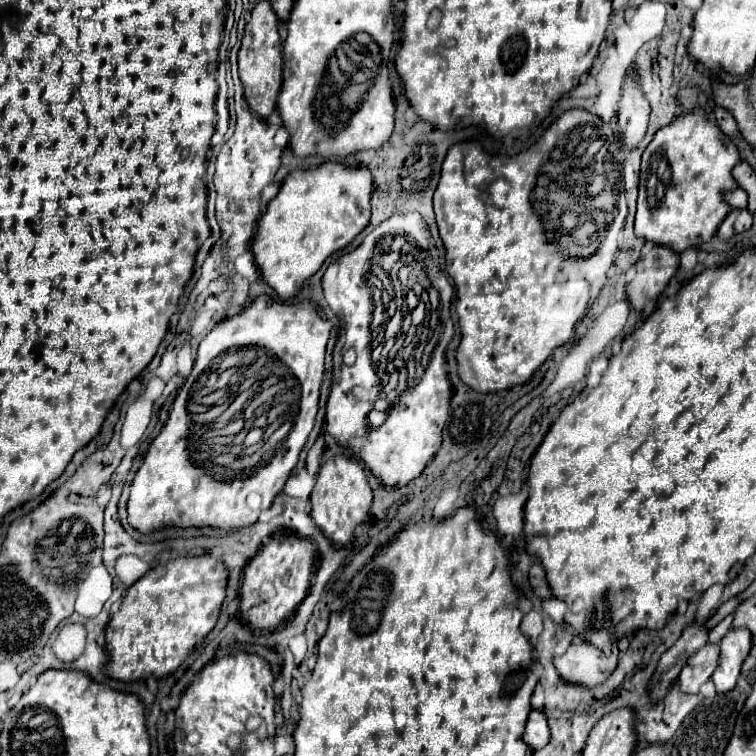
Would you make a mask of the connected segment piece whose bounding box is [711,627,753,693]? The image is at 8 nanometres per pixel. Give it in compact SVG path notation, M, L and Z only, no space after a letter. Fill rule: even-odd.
M739 627L739 629L731 629L721 641L719 641L719 647L721 647L721 657L719 657L719 665L713 673L713 683L715 683L715 689L719 693L727 693L735 687L737 683L737 677L741 673L741 665L743 661L747 659L749 651L751 651L751 633L749 629L745 627Z

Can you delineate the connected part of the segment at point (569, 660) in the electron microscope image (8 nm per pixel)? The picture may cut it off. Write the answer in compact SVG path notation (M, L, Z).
M581 641L571 645L563 657L553 661L553 665L565 683L593 689L615 671L617 653L617 645L613 645L611 651L601 651Z

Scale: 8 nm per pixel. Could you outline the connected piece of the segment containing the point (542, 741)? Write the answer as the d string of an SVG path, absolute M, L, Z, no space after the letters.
M531 711L527 725L525 725L525 733L523 733L523 741L531 747L531 749L539 749L545 747L549 743L549 725L547 725L547 717L543 711Z

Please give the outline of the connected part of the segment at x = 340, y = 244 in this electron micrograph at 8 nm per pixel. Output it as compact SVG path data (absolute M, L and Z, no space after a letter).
M323 163L313 171L291 171L277 197L267 205L265 215L261 215L251 243L261 279L281 299L299 293L303 283L319 271L333 251L347 247L369 225L371 193L373 181L367 169Z

